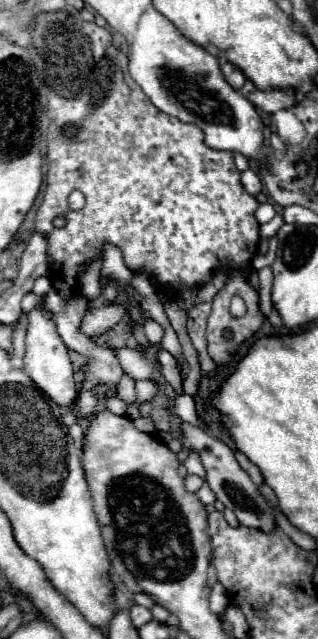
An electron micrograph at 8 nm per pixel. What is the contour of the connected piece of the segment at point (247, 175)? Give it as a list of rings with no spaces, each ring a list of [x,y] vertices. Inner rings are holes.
[[[245,170],[241,174],[241,184],[251,196],[257,196],[261,192],[261,180],[259,180],[257,172],[253,172],[253,170]]]

